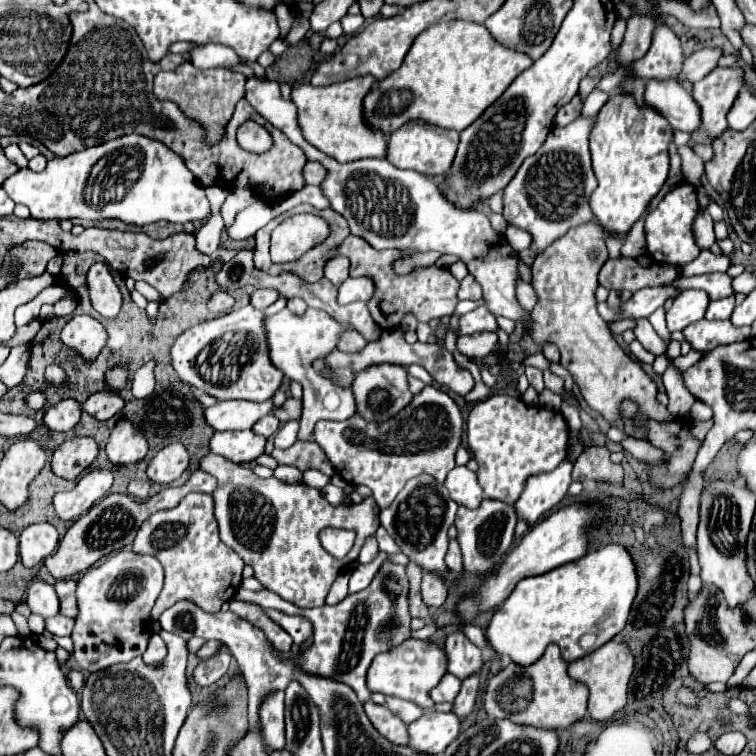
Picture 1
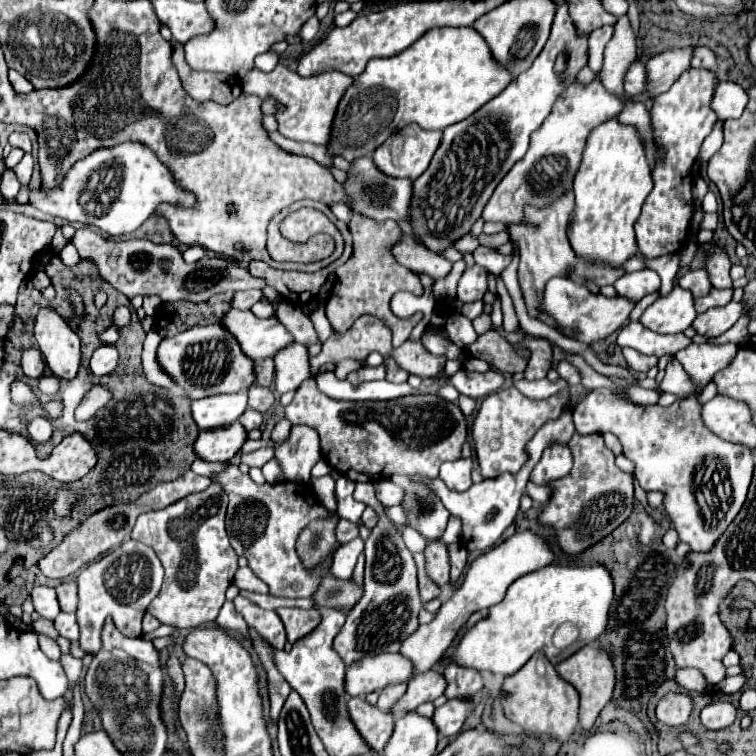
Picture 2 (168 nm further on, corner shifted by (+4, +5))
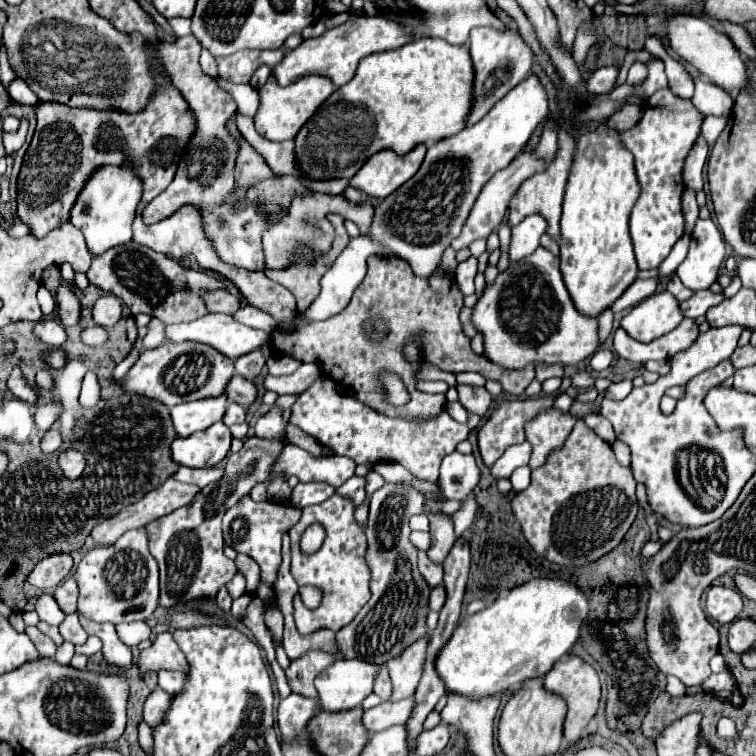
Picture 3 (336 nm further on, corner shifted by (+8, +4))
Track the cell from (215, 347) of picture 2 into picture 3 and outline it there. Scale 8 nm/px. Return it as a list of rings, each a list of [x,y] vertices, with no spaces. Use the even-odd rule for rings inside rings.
[[[166,340],[162,346],[146,350],[140,354],[136,364],[130,368],[130,372],[124,376],[122,386],[126,390],[134,390],[138,394],[158,398],[168,408],[200,400],[208,396],[220,396],[230,378],[234,376],[234,362],[220,354],[216,348],[200,344],[200,342],[170,342]]]

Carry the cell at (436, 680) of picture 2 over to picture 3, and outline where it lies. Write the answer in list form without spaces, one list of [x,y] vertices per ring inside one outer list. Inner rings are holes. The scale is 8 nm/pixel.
[[[414,696],[398,700],[398,702],[382,702],[366,710],[362,716],[362,722],[374,734],[392,724],[404,724],[410,718],[412,710],[414,710]]]

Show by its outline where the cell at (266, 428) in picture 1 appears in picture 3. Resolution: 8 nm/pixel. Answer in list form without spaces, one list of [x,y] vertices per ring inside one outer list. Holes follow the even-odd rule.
[[[230,404],[226,414],[224,414],[224,420],[222,420],[226,426],[234,426],[234,424],[242,424],[246,422],[246,410],[238,404]]]

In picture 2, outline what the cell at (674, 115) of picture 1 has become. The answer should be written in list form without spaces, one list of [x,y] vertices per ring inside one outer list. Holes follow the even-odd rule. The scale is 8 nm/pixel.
[[[636,61],[628,67],[626,77],[624,77],[624,91],[628,95],[640,95],[646,87],[646,67],[644,63]]]

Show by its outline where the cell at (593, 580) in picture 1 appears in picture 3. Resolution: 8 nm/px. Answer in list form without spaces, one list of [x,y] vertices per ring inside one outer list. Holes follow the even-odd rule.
[[[532,578],[510,592],[498,596],[492,606],[464,618],[450,642],[436,658],[436,670],[442,676],[448,692],[466,696],[490,696],[510,688],[518,688],[526,678],[544,676],[554,662],[558,662],[576,644],[582,632],[582,624],[590,612],[590,596],[576,584],[560,578]]]

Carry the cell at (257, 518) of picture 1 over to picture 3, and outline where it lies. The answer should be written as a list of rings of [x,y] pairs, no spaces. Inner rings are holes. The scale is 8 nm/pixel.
[[[244,496],[238,506],[228,508],[224,514],[224,540],[228,546],[232,546],[238,554],[246,554],[260,566],[260,578],[264,584],[274,588],[278,578],[278,568],[282,564],[282,536],[300,520],[302,510],[292,504],[282,502],[254,502],[250,496]]]

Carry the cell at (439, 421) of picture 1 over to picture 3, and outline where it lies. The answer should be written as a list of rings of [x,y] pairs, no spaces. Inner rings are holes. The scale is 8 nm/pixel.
[[[320,376],[314,384],[310,384],[304,392],[296,394],[296,402],[292,406],[290,424],[298,426],[306,434],[314,436],[322,446],[330,448],[336,456],[346,456],[356,464],[382,464],[382,462],[398,462],[408,468],[414,476],[426,478],[430,482],[438,480],[438,468],[446,454],[452,454],[456,446],[468,438],[470,428],[466,424],[458,424],[446,410],[438,416],[430,418],[390,418],[380,414],[360,402],[354,396],[342,394],[338,384]]]

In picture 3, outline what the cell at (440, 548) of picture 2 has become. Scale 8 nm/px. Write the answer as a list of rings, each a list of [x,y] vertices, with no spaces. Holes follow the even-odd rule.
[[[430,514],[428,518],[430,518],[430,536],[432,536],[432,544],[428,548],[428,558],[434,564],[442,566],[442,562],[446,560],[446,554],[450,552],[450,546],[456,540],[452,520],[446,514]]]

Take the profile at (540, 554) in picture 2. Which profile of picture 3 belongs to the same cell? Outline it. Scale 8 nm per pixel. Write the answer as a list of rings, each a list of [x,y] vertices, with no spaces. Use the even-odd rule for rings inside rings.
[[[430,634],[418,638],[412,646],[408,646],[402,654],[390,658],[386,662],[392,678],[392,698],[390,700],[402,700],[414,694],[418,680],[422,676],[422,666],[426,662],[426,648],[430,642]]]

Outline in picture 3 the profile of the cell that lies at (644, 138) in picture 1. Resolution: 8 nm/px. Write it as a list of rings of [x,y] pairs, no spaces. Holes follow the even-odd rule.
[[[600,124],[596,130],[584,132],[576,140],[574,162],[570,168],[570,178],[564,194],[564,212],[560,220],[560,270],[566,282],[566,288],[578,306],[578,310],[586,316],[598,316],[604,308],[612,306],[612,302],[636,280],[636,258],[634,246],[630,238],[628,218],[632,206],[640,196],[640,184],[636,178],[634,156],[624,148],[620,134],[610,130],[606,124]]]

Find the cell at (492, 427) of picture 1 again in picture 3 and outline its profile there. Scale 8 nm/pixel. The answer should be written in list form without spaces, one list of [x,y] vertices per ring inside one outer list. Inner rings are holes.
[[[564,377],[560,390],[552,396],[540,396],[540,398],[526,398],[526,400],[520,400],[520,398],[506,398],[506,400],[500,400],[492,410],[490,410],[490,416],[486,418],[486,422],[482,424],[482,428],[478,430],[478,446],[480,446],[480,454],[482,454],[482,460],[484,464],[490,468],[500,456],[502,452],[508,448],[508,446],[514,446],[514,444],[522,444],[526,440],[526,434],[524,434],[524,426],[534,420],[542,410],[548,410],[552,408],[556,396],[564,394],[566,390],[572,385],[569,377]]]

